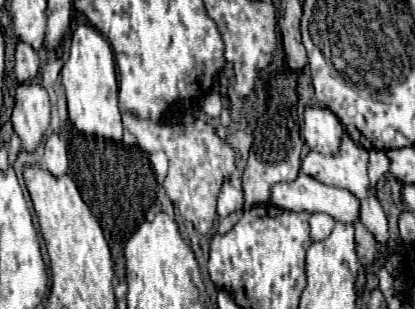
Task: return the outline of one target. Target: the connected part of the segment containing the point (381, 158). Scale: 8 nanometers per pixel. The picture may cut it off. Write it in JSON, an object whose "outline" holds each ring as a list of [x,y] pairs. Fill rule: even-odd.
{"outline":[[[370,150],[368,163],[368,176],[371,183],[372,194],[376,196],[376,181],[388,172],[389,160],[384,151]]]}

